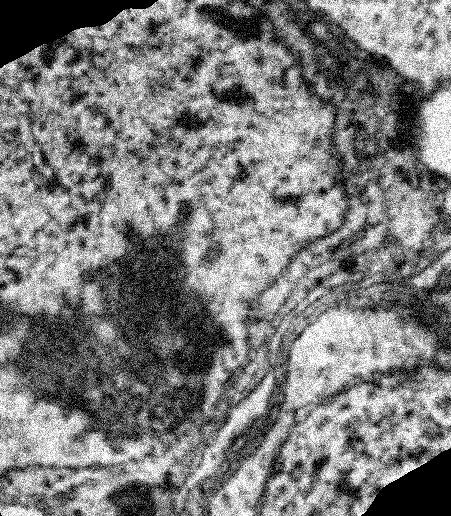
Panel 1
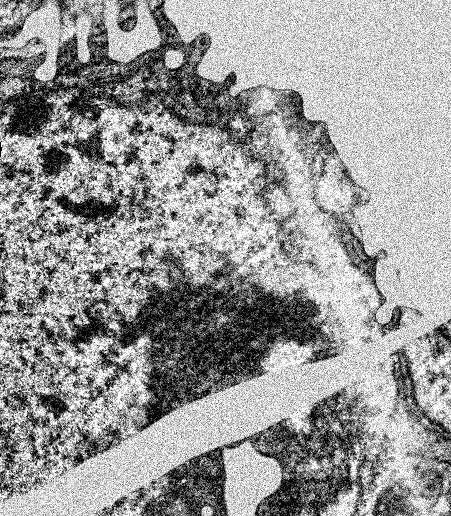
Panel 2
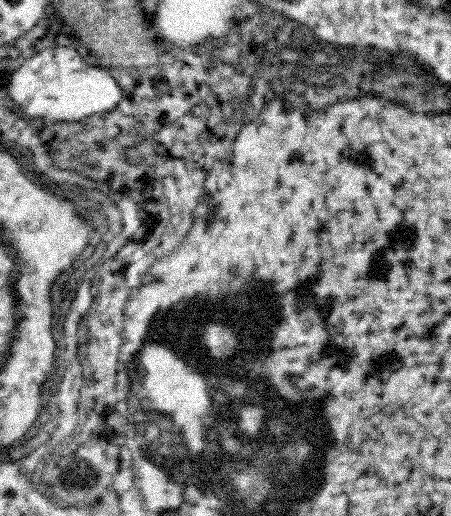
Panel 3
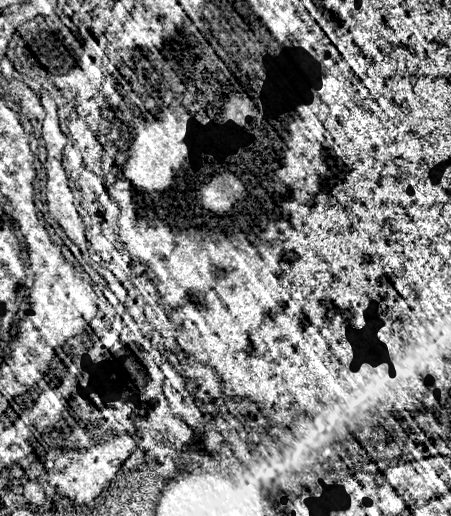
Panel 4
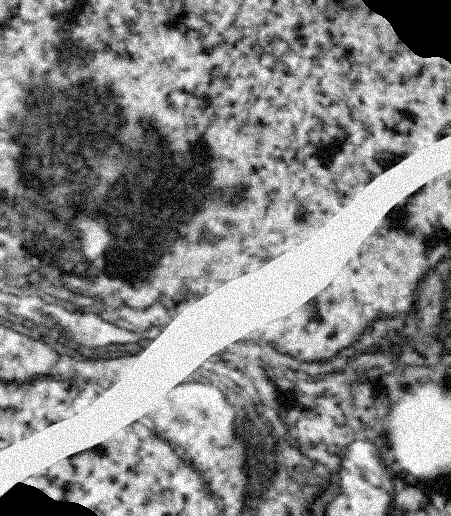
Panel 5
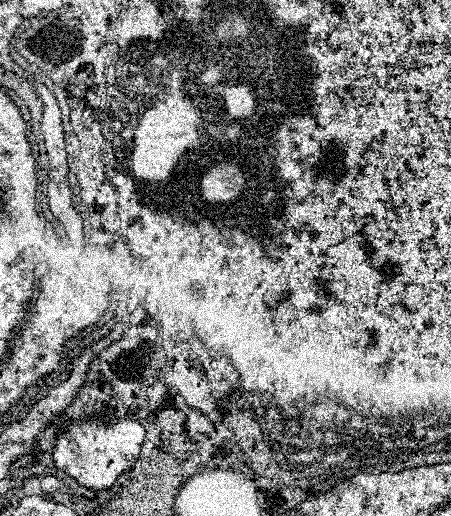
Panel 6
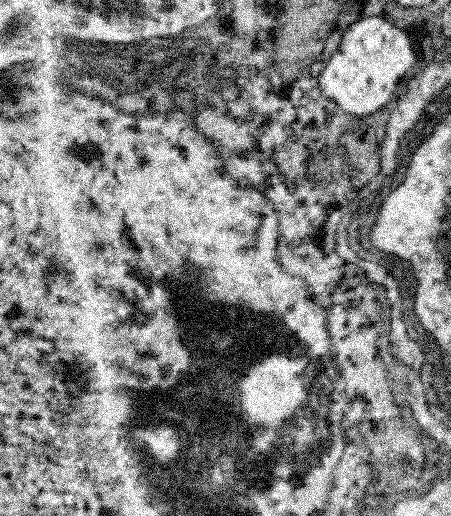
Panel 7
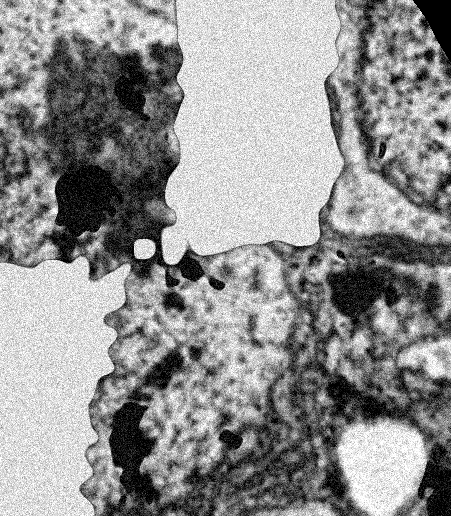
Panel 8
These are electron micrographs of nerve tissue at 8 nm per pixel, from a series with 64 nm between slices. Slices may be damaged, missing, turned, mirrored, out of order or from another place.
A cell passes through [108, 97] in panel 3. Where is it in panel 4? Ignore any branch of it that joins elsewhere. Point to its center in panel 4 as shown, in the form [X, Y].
[80, 475]

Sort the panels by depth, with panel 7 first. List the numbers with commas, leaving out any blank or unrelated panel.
7, 3, 6, 4, 8, 2, 5, 1

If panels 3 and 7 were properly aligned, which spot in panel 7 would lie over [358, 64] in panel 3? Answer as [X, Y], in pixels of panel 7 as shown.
[65, 51]

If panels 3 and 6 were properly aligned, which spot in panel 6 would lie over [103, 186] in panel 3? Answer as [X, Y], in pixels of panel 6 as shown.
[112, 329]

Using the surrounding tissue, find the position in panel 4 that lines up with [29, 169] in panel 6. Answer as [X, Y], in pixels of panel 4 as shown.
[27, 178]

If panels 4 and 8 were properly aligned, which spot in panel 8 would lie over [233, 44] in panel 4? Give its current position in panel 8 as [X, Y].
[81, 89]

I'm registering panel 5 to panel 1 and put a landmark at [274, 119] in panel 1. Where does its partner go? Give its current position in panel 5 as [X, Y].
[388, 254]

